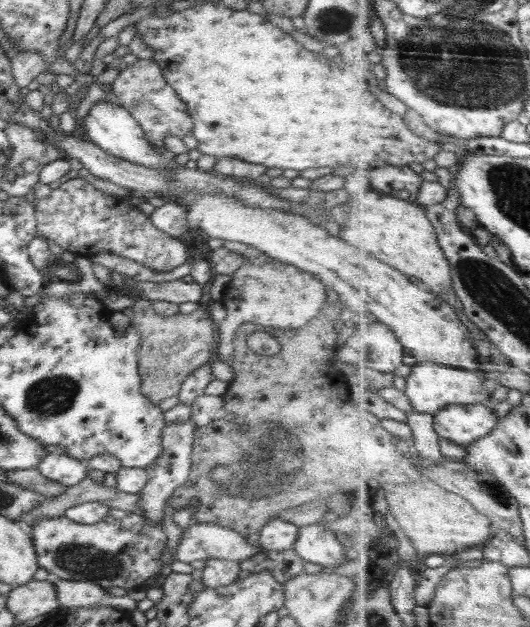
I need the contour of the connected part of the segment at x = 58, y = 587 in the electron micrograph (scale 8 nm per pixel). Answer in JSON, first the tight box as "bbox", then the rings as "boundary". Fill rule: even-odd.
{"bbox":[51,577,137,611],"boundary":[[[51,577],[57,601],[62,610],[67,608],[98,608],[99,606],[114,608],[114,610],[132,611],[137,607],[137,601],[129,595],[111,596],[104,588],[90,581],[60,579]]]}

